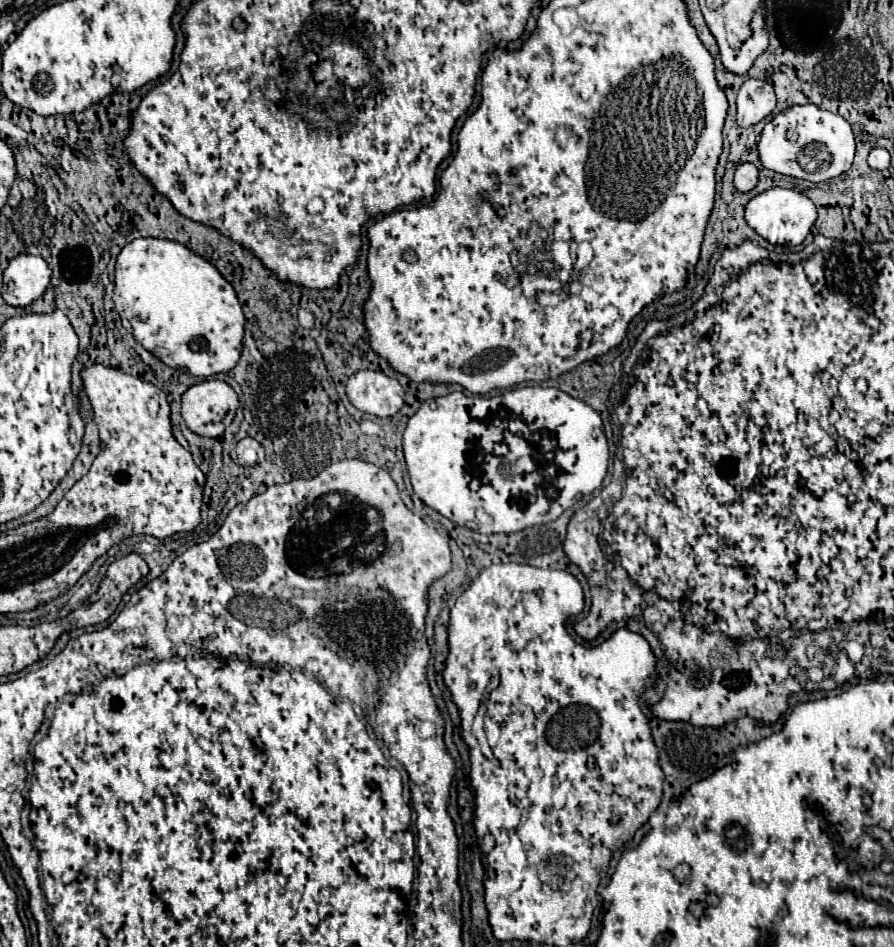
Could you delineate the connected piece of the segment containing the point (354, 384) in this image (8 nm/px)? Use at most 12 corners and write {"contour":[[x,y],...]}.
{"contour":[[358,371],[346,395],[364,413],[390,417],[404,405],[398,379]]}

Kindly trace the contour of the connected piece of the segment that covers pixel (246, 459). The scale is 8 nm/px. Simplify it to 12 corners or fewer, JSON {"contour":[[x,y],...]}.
{"contour":[[246,437],[234,447],[238,465],[264,461],[264,447]]}

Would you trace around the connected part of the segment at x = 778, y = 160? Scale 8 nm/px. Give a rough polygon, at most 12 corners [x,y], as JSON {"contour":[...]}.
{"contour":[[816,105],[768,121],[766,169],[820,183],[854,159],[850,123]]}

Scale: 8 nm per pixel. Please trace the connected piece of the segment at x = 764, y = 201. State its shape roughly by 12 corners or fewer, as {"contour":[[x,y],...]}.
{"contour":[[768,189],[746,223],[770,245],[796,249],[816,205],[794,189]]}

